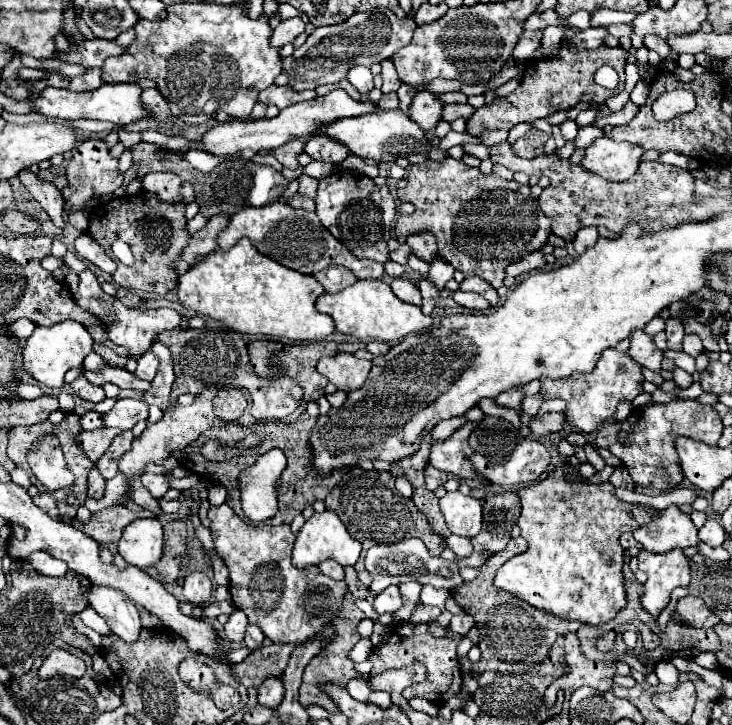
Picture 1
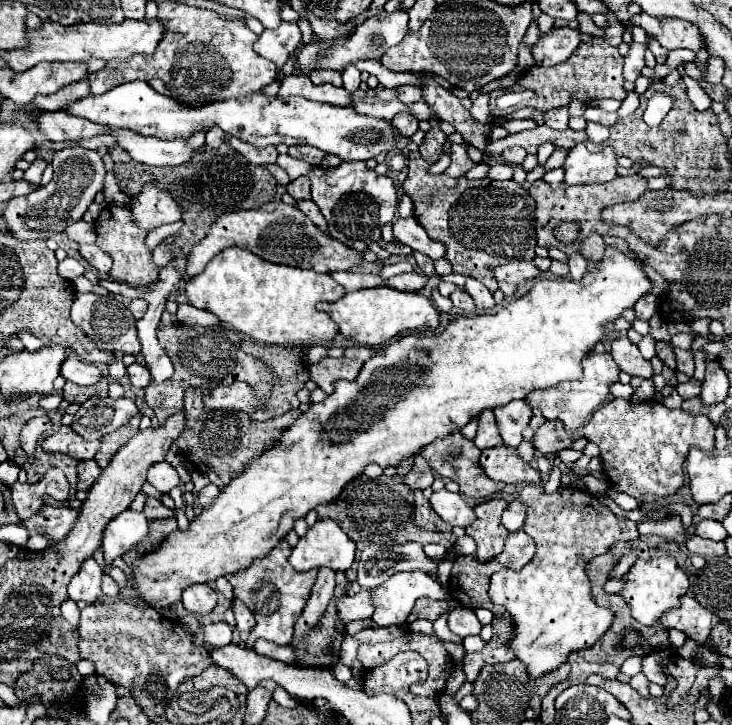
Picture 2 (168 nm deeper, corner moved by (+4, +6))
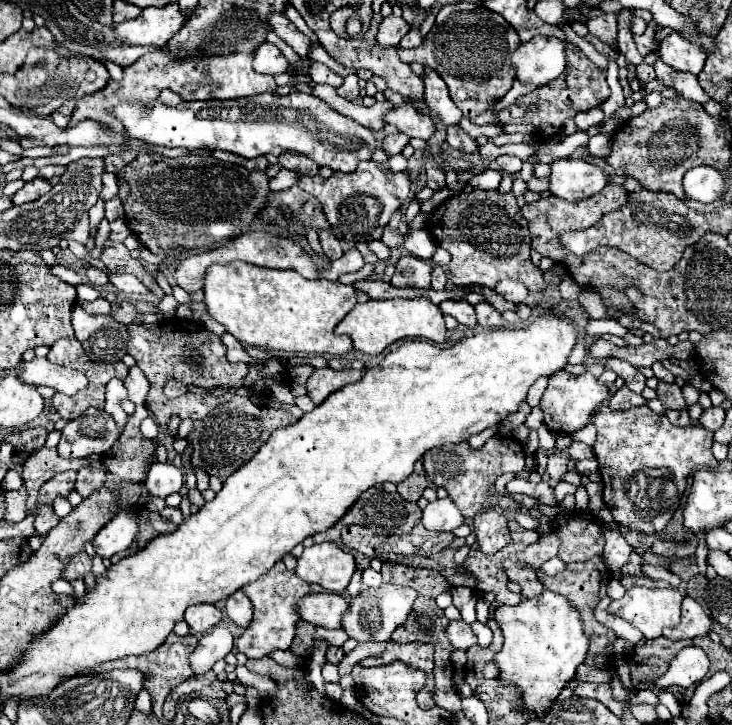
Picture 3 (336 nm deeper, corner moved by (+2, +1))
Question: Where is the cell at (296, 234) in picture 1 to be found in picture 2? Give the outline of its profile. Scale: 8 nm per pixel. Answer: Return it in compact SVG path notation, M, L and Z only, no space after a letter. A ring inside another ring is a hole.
M272 201L252 211L236 211L236 213L220 215L216 223L210 227L208 235L192 247L192 253L186 259L186 277L190 279L200 275L206 263L214 255L234 245L244 247L270 263L280 263L280 265L290 265L300 269L314 269L316 273L346 271L362 263L362 253L348 249L344 243L324 235L300 209L286 205L282 201Z

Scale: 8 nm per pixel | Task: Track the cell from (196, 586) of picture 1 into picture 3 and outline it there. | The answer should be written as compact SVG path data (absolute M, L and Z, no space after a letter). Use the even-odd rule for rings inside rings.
M194 604L184 614L184 620L192 628L192 632L200 632L200 634L204 634L212 626L216 626L220 622L220 618L222 618L222 612L214 604Z

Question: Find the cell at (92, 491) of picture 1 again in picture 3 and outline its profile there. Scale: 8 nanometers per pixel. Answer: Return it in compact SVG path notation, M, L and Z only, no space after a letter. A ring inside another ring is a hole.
M86 466L78 470L78 478L76 478L76 492L82 498L88 498L94 490L98 490L106 480L106 472L102 472L100 468L94 466Z

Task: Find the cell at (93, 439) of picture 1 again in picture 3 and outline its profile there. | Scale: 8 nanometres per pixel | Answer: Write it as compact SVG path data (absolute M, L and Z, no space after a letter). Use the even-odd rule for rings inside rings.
M40 448L34 454L28 456L28 460L24 462L24 472L22 472L22 480L24 486L28 488L28 514L34 512L34 502L38 496L40 486L50 480L54 474L58 472L66 472L66 470L80 470L82 466L88 466L86 458L72 458L66 460L58 454L58 448Z

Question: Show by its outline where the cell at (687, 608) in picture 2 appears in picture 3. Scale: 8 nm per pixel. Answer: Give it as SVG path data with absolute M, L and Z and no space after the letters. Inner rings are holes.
M686 596L682 602L682 622L674 628L666 628L664 636L670 640L682 640L682 638L696 638L706 636L712 630L712 618L702 610L702 606Z

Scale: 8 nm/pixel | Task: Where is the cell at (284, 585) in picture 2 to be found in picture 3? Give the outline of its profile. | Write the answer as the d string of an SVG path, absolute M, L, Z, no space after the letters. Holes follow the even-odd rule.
M278 562L270 572L266 572L262 578L242 586L244 594L252 600L254 604L254 620L252 624L244 630L244 634L238 638L236 646L242 654L248 658L264 658L272 650L288 650L294 638L294 628L296 622L300 620L298 616L298 600L306 594L310 594L310 582L304 582L302 578L296 576L294 570L286 570L282 562Z

